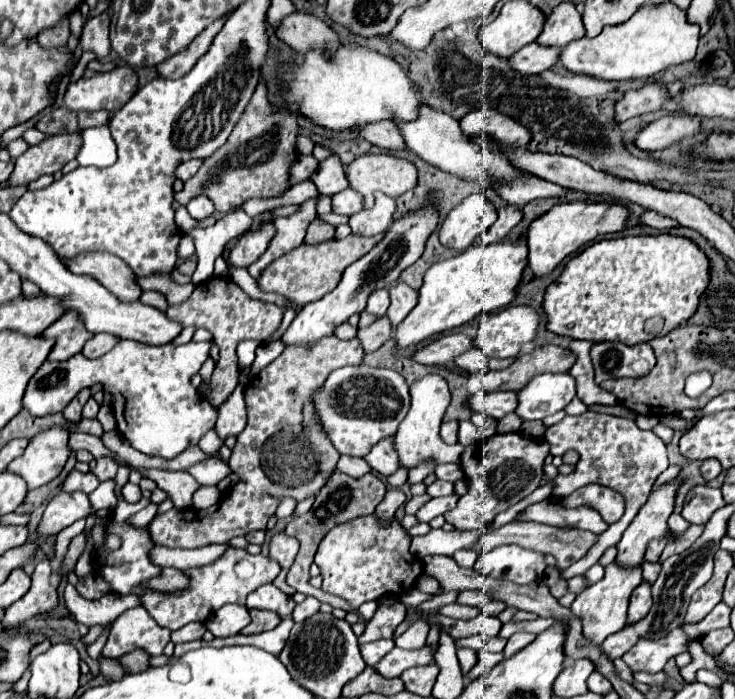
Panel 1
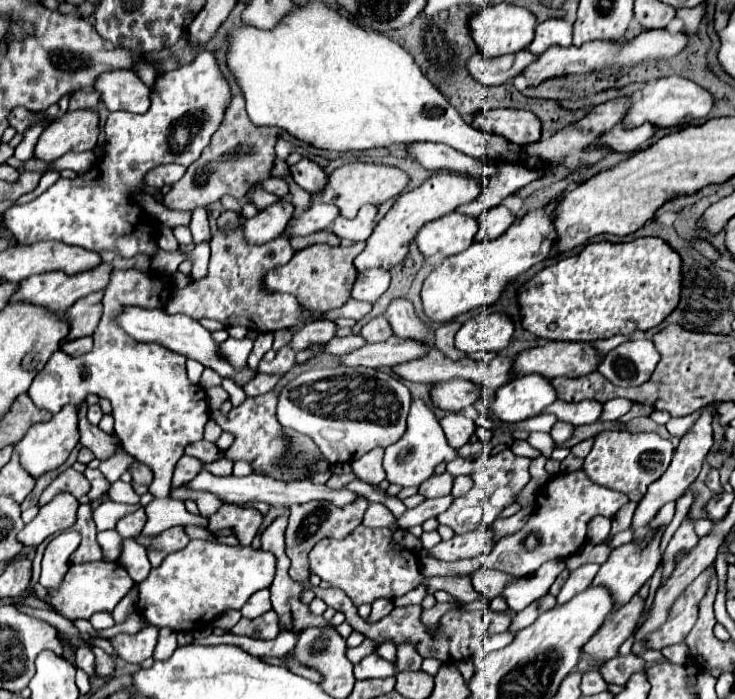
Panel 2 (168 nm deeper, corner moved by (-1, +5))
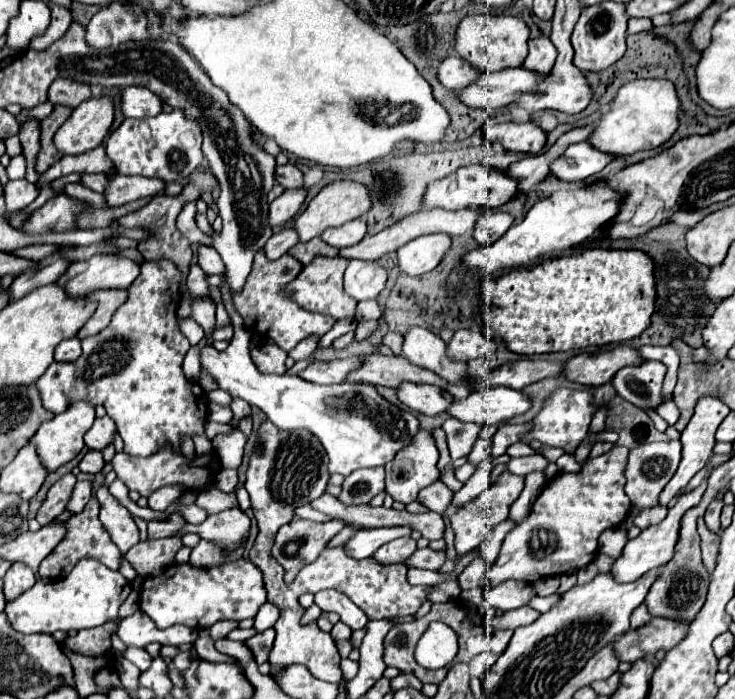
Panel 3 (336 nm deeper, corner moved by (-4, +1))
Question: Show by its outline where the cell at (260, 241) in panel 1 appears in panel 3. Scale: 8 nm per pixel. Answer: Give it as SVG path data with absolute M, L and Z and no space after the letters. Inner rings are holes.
M301 187L301 189L287 189L283 191L273 203L271 203L271 213L269 213L269 223L273 229L281 227L283 223L291 221L297 211L301 209L303 201L307 197L307 189Z

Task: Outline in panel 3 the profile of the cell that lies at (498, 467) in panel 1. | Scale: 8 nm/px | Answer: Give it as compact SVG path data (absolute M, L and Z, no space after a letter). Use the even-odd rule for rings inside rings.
M497 465L493 469L493 475L491 475L491 483L489 483L489 489L485 489L483 495L475 497L473 501L469 501L467 505L463 505L451 519L451 529L453 529L453 535L455 535L455 549L459 555L463 553L469 553L471 549L475 549L477 545L481 545L489 535L491 531L495 529L495 525L499 525L501 521L505 521L509 517L509 509L511 505L517 501L517 497L521 495L523 491L523 483L525 483L525 477L519 477L519 475L513 475L505 469L505 465ZM475 501L481 501L481 507L473 507ZM465 521L465 523L463 523ZM471 521L471 523L467 523Z

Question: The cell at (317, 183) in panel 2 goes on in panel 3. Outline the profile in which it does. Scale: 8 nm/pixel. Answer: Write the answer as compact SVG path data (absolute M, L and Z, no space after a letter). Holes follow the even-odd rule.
M287 163L287 165L275 169L275 183L285 187L285 189L303 187L303 173L295 165Z

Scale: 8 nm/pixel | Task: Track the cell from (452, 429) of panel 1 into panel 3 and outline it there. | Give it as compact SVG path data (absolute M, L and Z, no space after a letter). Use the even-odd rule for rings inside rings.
M447 419L443 423L443 429L447 433L447 445L451 451L451 461L459 457L467 457L479 437L481 425L477 423L461 423L459 419Z

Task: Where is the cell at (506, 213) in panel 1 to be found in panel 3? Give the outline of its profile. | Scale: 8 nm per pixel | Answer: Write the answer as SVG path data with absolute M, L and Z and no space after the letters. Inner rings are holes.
M485 211L475 225L475 239L481 247L497 241L513 225L513 217L505 211Z

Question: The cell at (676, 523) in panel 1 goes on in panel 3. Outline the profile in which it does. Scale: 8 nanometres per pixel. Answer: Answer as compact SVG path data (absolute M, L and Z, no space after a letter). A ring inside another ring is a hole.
M653 507L653 509L641 509L637 515L635 515L635 519L633 519L633 523L639 527L639 529L645 529L645 527L649 527L649 525L655 525L655 523L659 523L661 519L665 519L665 515L667 515L667 507Z

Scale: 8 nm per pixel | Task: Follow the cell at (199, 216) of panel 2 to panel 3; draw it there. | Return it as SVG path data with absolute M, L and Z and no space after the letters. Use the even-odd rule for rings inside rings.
M199 247L199 265L205 271L205 275L223 275L225 267L221 263L221 257L217 255L217 251L213 251L213 247Z

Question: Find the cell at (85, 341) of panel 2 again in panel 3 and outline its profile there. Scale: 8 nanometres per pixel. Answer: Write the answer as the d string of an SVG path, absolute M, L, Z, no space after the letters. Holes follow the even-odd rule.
M65 339L59 343L55 349L55 361L75 361L81 355L81 341L75 339Z

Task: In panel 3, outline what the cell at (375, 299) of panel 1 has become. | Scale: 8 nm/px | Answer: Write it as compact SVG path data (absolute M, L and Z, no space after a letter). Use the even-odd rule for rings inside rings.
M349 261L345 271L345 291L357 299L377 299L377 295L385 289L387 273L375 261Z

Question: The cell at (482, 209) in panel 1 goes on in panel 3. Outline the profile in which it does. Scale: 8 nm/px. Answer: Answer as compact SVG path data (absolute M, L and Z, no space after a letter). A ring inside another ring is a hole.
M435 233L435 235L417 237L405 243L397 251L397 267L401 273L409 277L423 275L427 271L433 271L439 265L439 261L443 259L449 247L451 247L449 235Z

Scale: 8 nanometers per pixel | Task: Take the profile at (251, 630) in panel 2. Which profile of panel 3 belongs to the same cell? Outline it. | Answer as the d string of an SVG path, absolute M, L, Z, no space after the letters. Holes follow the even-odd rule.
M267 629L267 631L257 633L255 637L251 637L251 639L247 641L247 645L249 645L249 649L251 649L257 665L261 665L261 663L267 661L269 651L271 651L271 647L273 647L273 639L275 639L275 629Z

